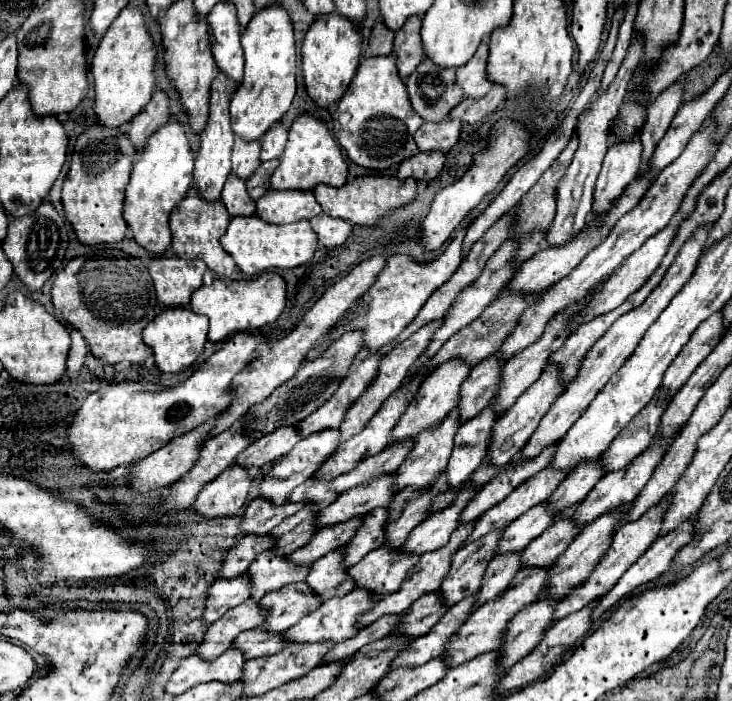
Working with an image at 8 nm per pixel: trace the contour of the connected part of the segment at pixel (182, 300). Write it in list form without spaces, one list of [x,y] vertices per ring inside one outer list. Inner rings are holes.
[[[154,257],[150,261],[150,277],[156,287],[158,301],[164,309],[188,305],[190,295],[202,285],[206,273],[204,261],[180,257]]]

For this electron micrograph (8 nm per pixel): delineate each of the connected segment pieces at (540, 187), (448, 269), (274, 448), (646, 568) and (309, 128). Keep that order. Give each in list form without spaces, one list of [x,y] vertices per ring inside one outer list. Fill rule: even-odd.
[[[572,139],[572,141],[568,143],[568,147],[560,153],[556,165],[552,165],[548,171],[544,171],[542,177],[540,177],[540,181],[522,197],[520,207],[518,207],[518,217],[520,217],[520,221],[518,221],[516,229],[514,229],[514,237],[522,237],[522,245],[520,245],[520,249],[516,251],[516,259],[518,259],[518,261],[526,261],[528,257],[532,257],[532,255],[540,249],[540,245],[538,245],[538,243],[542,241],[540,231],[546,231],[546,229],[552,225],[552,217],[556,215],[556,185],[558,185],[558,181],[564,177],[564,173],[566,173],[566,169],[568,169],[568,163],[572,161],[572,153],[574,153],[574,151],[576,151],[576,139]]]
[[[462,227],[460,231],[456,231],[454,239],[448,243],[448,247],[434,261],[422,263],[422,261],[412,259],[410,255],[394,255],[394,257],[390,257],[386,267],[382,269],[380,277],[372,285],[372,289],[362,297],[362,301],[368,303],[368,313],[364,313],[364,317],[352,317],[350,313],[346,313],[344,319],[348,319],[350,325],[344,327],[344,331],[362,329],[366,333],[364,345],[370,347],[370,349],[376,349],[376,351],[380,347],[388,345],[390,341],[394,341],[404,331],[404,327],[416,317],[420,307],[424,307],[428,297],[440,285],[444,285],[456,273],[456,269],[460,267],[462,243],[464,243],[466,231],[468,231],[468,227]]]
[[[296,425],[278,427],[272,433],[266,433],[260,439],[256,439],[248,447],[248,451],[236,457],[234,463],[240,463],[244,467],[264,467],[284,457],[284,453],[288,453],[298,441],[302,441],[302,433]]]
[[[686,519],[684,523],[680,523],[670,533],[660,535],[646,549],[646,553],[642,557],[638,557],[638,561],[624,573],[624,577],[620,577],[620,581],[606,593],[606,597],[602,597],[600,605],[594,609],[594,619],[598,619],[618,599],[632,593],[636,587],[656,579],[660,573],[664,573],[670,567],[672,557],[696,537],[696,527],[694,525],[696,525],[696,519]]]
[[[300,113],[290,127],[286,151],[280,165],[272,173],[270,187],[272,189],[314,189],[318,183],[340,187],[344,185],[346,179],[348,179],[346,157],[342,155],[340,145],[330,135],[326,123],[310,113]]]

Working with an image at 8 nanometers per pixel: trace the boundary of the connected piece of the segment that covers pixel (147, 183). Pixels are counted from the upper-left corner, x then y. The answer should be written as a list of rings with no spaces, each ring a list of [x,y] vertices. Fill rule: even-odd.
[[[182,123],[162,125],[138,151],[130,173],[130,183],[126,187],[124,219],[132,227],[136,243],[150,253],[164,253],[170,245],[170,215],[192,187],[192,169],[194,153],[190,149],[190,141]]]

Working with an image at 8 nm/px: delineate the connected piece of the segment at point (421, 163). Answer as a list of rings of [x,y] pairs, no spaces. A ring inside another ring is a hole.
[[[428,151],[428,153],[416,153],[410,159],[404,159],[396,171],[400,179],[404,177],[416,177],[416,179],[432,179],[438,175],[438,171],[444,165],[446,155],[440,151]]]

